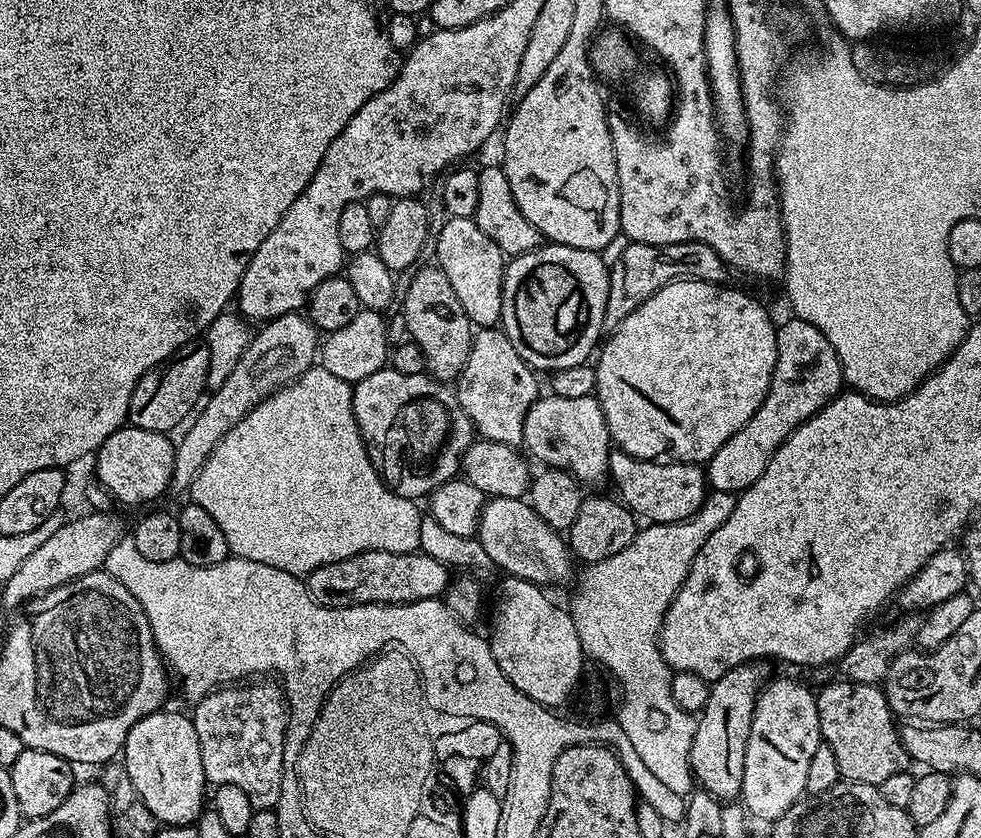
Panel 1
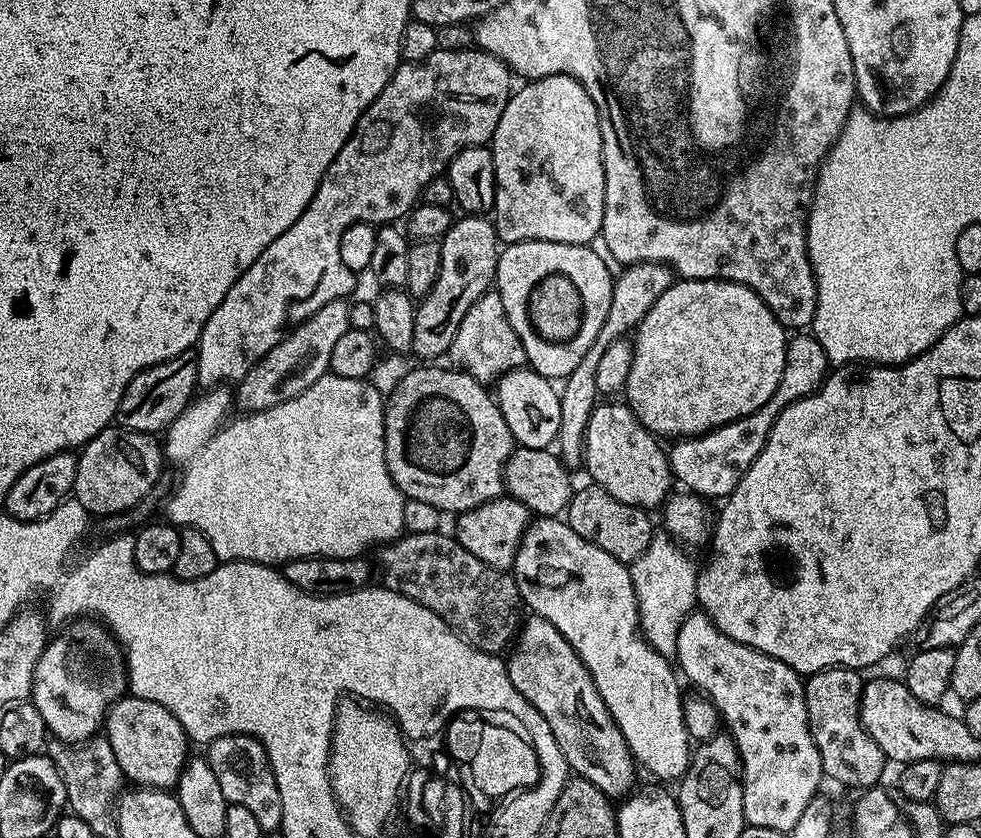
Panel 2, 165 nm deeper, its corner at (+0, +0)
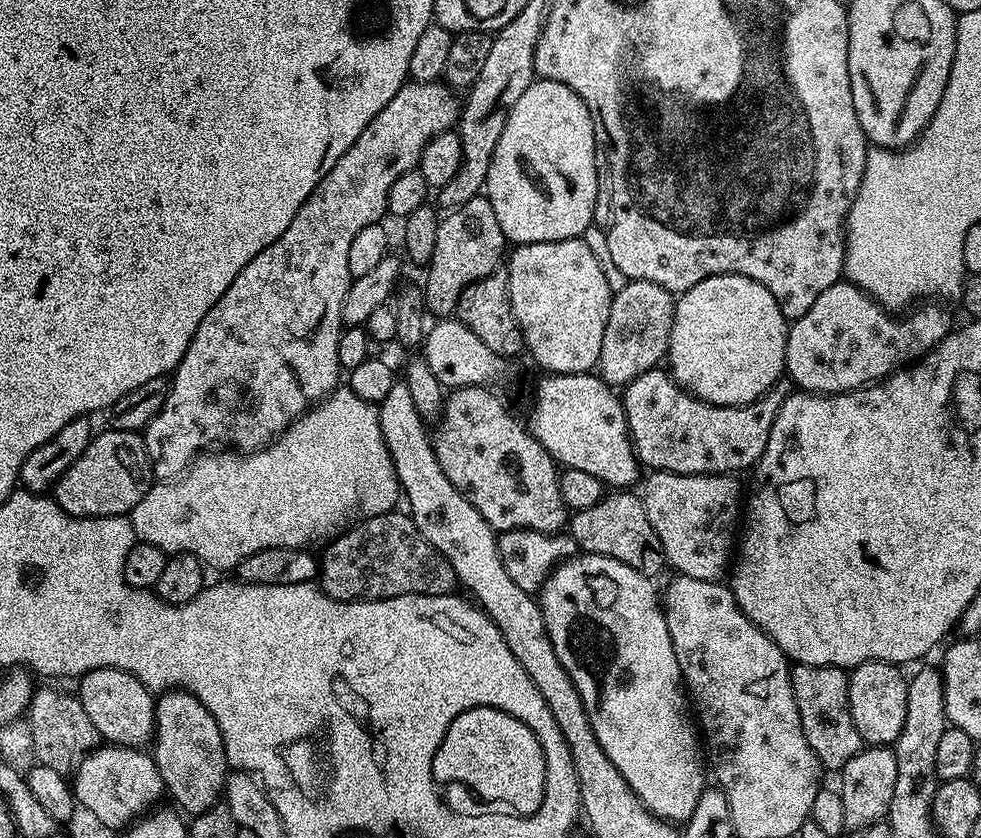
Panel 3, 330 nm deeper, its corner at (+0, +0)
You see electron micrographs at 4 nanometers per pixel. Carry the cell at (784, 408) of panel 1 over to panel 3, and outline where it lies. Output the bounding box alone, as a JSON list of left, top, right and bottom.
[622,366,794,476]

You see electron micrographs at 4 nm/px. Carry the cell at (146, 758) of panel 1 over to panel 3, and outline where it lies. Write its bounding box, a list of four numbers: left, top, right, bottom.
[78,668,156,749]

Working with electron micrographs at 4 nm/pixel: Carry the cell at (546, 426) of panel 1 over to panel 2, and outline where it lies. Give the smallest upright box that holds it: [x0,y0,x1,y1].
[494,366,562,448]

